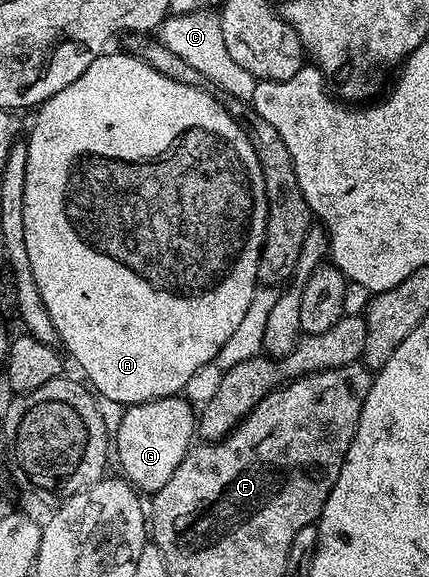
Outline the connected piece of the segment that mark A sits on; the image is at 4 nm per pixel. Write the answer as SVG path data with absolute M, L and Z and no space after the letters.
M105 53L97 57L66 89L54 93L45 103L41 103L36 115L36 128L26 136L28 145L28 156L26 157L26 201L24 202L24 216L26 217L26 253L30 253L30 269L34 269L34 281L38 285L38 293L42 293L42 301L46 305L46 313L50 313L50 321L54 321L57 340L62 344L63 350L72 354L72 359L84 370L83 378L90 384L91 390L95 392L101 400L109 399L112 403L124 403L131 405L144 402L152 402L155 399L170 398L179 396L184 390L183 387L203 369L207 363L211 364L215 360L218 349L226 345L226 341L234 334L234 329L238 329L242 317L246 317L246 309L250 309L250 301L258 289L260 279L260 254L264 248L264 234L268 224L268 198L266 197L266 181L264 180L264 170L260 164L258 153L250 141L250 137L240 126L240 120L235 119L227 106L223 102L219 103L210 92L204 91L203 86L191 87L185 83L179 83L173 79L168 79L158 69L154 69L150 64L144 63L134 55L121 53L121 55L111 55Z

